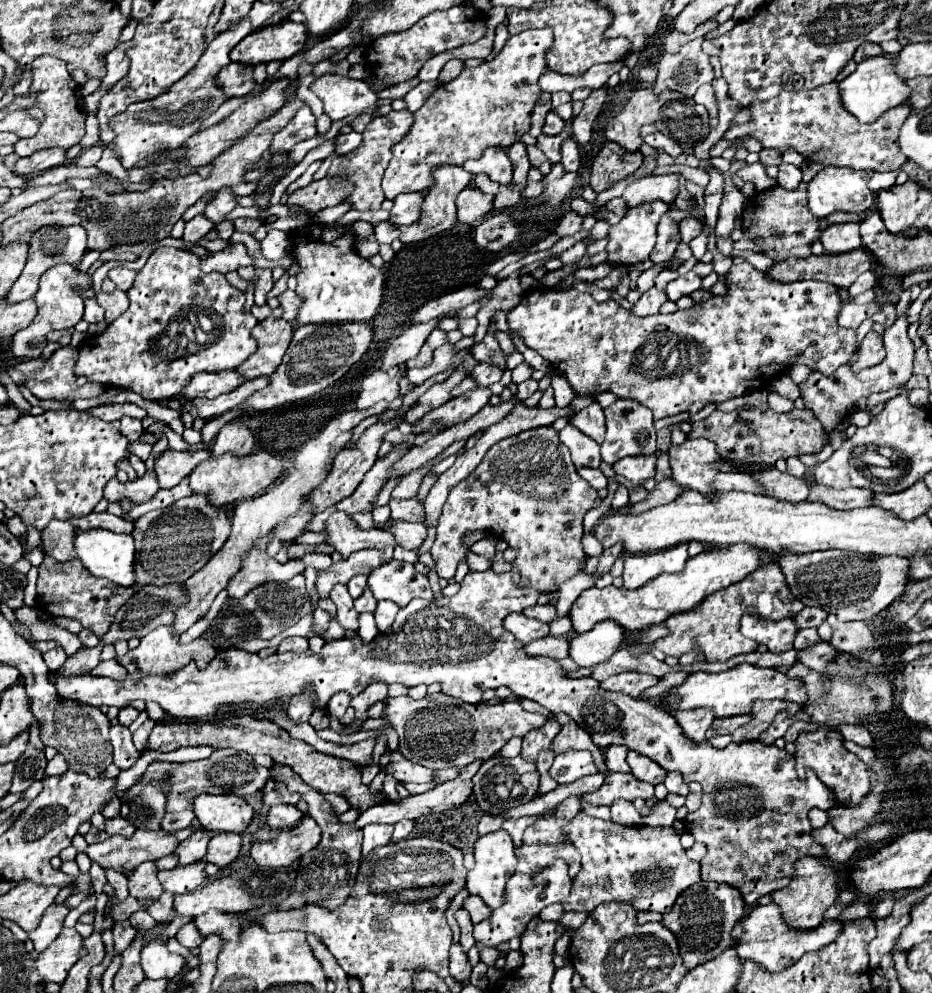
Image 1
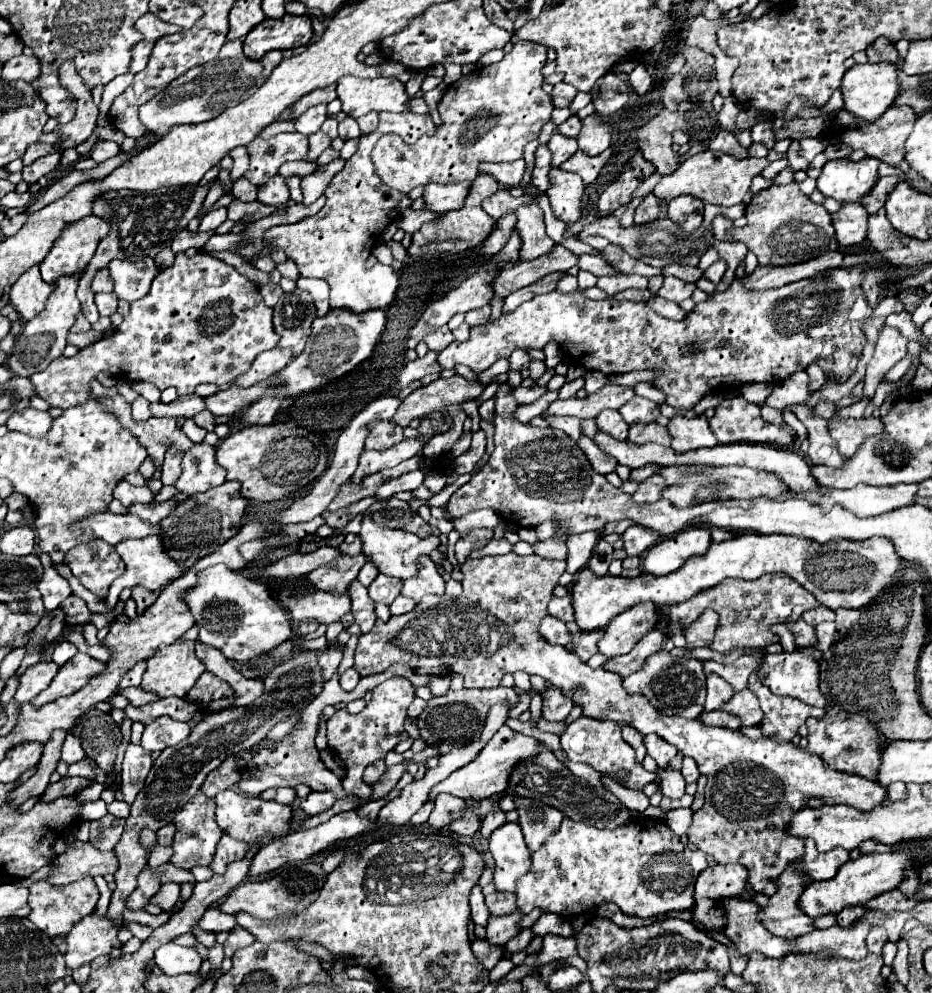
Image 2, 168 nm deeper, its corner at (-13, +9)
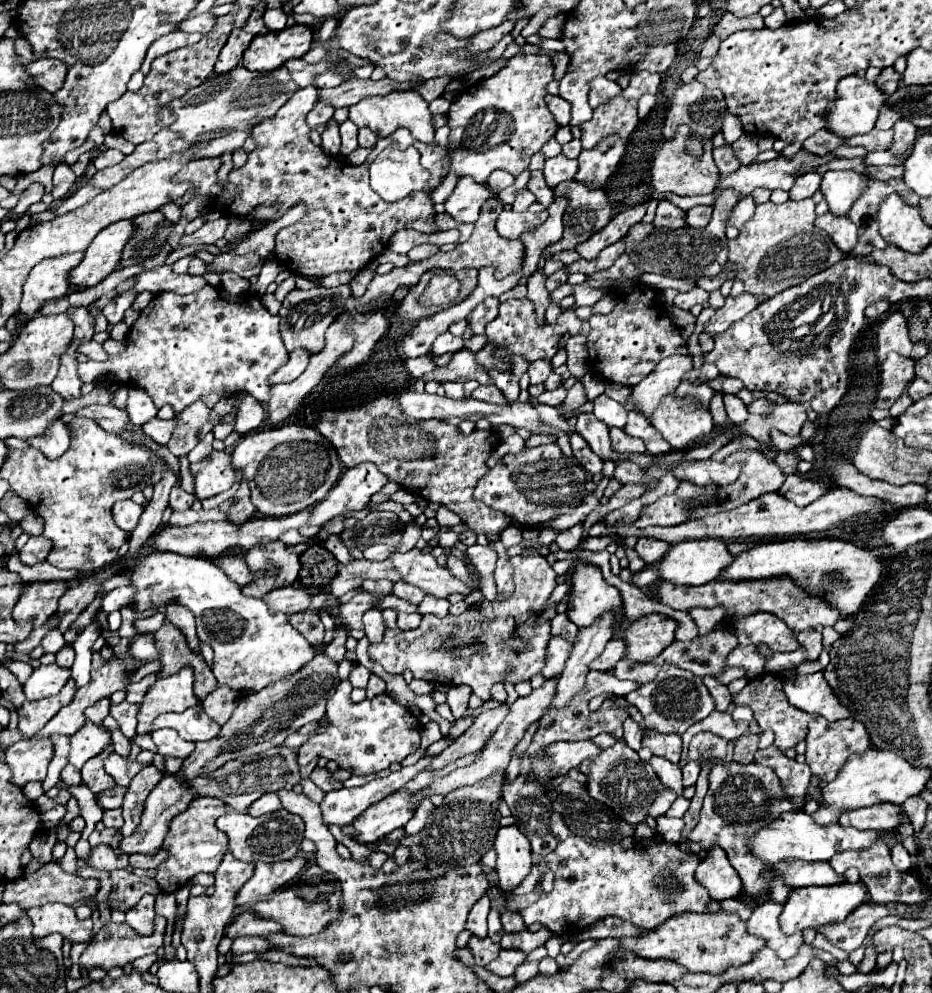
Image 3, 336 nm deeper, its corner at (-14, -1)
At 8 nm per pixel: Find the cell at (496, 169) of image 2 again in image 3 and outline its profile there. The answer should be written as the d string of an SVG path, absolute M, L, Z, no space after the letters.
M494 171L494 173L488 177L486 185L488 185L494 193L500 193L502 189L514 185L514 177L512 177L508 171Z

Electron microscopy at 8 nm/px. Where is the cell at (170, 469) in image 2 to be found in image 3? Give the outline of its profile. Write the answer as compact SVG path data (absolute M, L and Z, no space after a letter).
M174 487L170 493L170 507L174 511L182 511L182 509L190 509L194 503L194 495L186 493L182 487Z

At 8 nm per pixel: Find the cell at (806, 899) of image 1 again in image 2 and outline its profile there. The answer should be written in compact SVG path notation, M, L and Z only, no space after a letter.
M791 863L777 879L777 893L769 897L765 907L761 907L761 921L765 921L765 929L783 939L795 939L815 929L813 919L797 907L797 899L803 889L805 879L797 871L797 863Z

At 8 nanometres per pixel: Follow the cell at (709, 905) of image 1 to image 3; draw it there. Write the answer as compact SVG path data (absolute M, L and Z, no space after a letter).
M712 847L710 853L700 861L696 879L708 889L710 899L714 901L738 897L742 891L742 881L720 847Z

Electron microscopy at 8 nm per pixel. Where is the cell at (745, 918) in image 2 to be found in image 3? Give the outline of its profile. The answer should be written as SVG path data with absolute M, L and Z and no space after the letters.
M690 913L690 915L678 915L674 919L668 919L662 923L662 927L656 927L642 939L624 939L620 945L620 951L634 951L648 959L674 959L680 965L684 965L688 971L704 971L704 973L722 973L730 967L740 967L756 957L758 951L766 947L766 941L762 937L750 935L746 931L746 923L736 913Z

